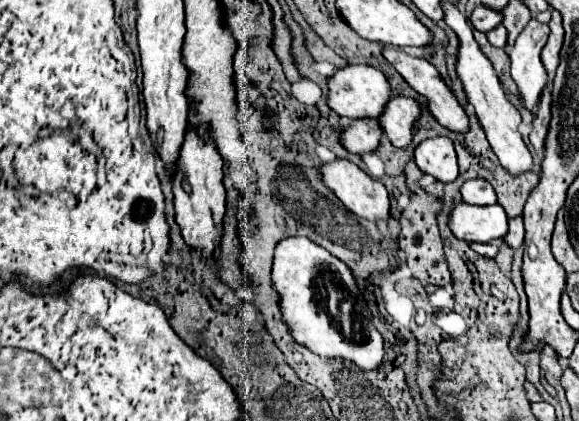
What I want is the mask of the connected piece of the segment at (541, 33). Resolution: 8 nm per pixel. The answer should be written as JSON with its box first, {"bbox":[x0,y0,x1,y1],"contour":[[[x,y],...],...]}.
{"bbox":[510,18,550,110],"contour":[[[532,18],[510,48],[512,78],[518,84],[528,110],[532,110],[542,88],[548,84],[546,70],[540,60],[540,50],[548,40],[548,32],[550,30],[546,24],[540,24],[536,18]]]}

